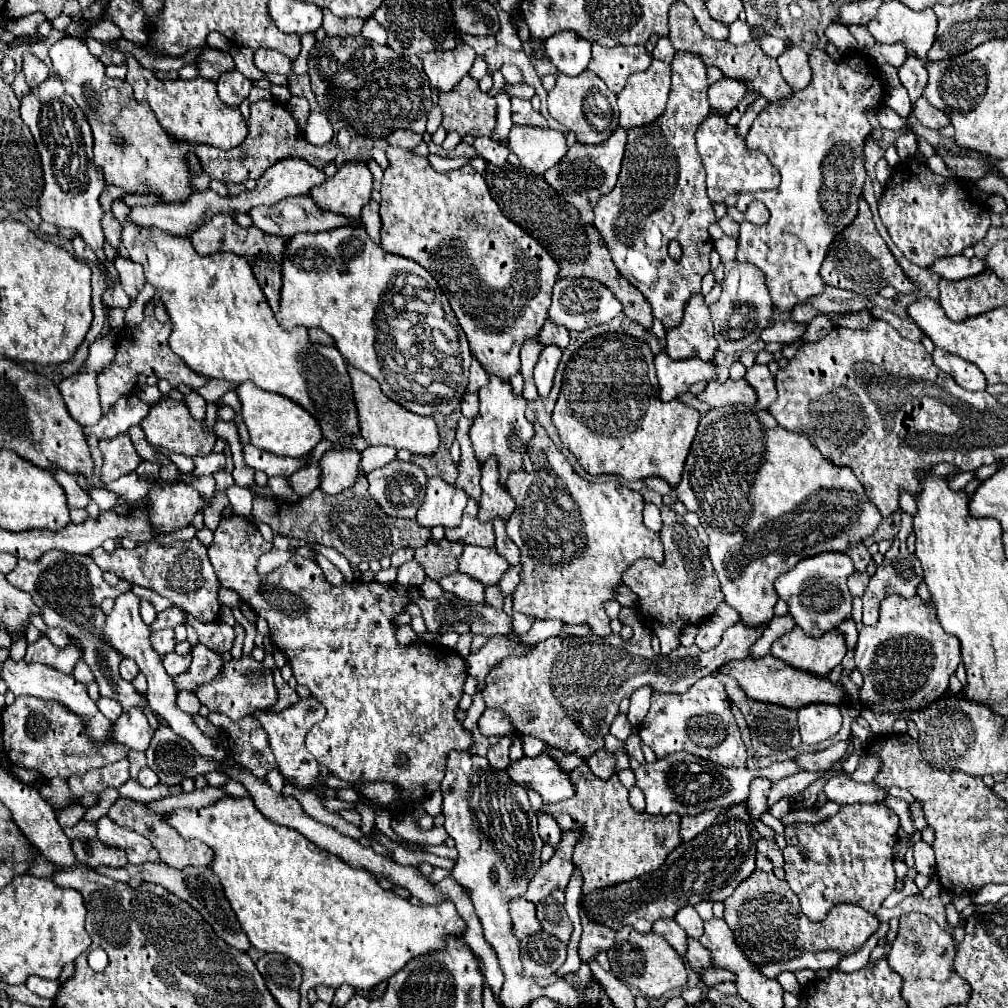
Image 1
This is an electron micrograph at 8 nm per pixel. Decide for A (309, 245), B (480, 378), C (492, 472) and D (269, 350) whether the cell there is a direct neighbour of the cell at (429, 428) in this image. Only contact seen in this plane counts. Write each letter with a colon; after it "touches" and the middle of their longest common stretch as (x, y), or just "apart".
A: touches (385, 394)
B: apart
C: apart
D: touches (353, 398)

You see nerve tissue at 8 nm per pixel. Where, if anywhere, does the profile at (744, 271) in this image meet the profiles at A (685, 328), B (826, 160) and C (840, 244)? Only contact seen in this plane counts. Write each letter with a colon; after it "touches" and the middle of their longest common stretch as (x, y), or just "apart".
A: touches (713, 326)
B: touches (764, 278)
C: apart

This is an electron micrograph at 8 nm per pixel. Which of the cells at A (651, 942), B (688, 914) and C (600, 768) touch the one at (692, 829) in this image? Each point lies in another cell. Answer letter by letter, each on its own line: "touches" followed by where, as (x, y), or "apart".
A: apart
B: apart
C: apart

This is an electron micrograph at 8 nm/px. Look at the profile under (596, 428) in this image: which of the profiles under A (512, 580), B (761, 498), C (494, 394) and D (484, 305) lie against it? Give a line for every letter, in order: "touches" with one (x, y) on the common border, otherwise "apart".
A: apart
B: touches (688, 451)
C: apart
D: apart

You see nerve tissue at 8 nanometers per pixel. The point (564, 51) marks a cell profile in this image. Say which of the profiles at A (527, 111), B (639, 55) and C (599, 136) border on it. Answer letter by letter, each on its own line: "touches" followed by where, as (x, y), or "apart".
A: apart
B: touches (590, 55)
C: touches (572, 75)

